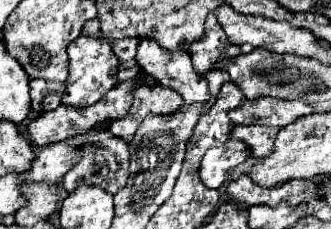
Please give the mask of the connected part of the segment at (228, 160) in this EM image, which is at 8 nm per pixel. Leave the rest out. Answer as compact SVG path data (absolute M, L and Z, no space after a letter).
M230 139L224 145L208 149L206 155L202 157L200 171L198 171L202 183L210 189L218 189L224 183L226 171L230 167L242 163L248 155L250 155L250 151L246 149L246 145L236 139Z

